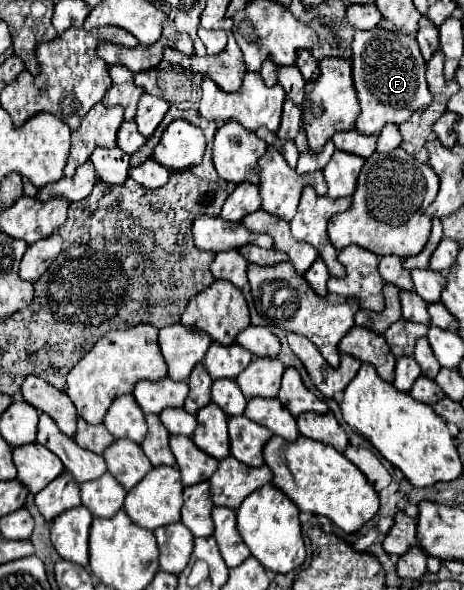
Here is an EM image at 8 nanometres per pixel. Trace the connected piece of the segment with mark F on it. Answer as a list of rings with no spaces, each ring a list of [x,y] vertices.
[[[372,28],[364,32],[358,30],[354,34],[352,52],[352,78],[362,112],[356,120],[356,130],[336,132],[332,136],[332,142],[336,150],[368,158],[376,150],[376,136],[380,134],[384,124],[406,122],[418,108],[432,102],[432,94],[426,86],[426,62],[418,50],[416,38],[384,28]]]

